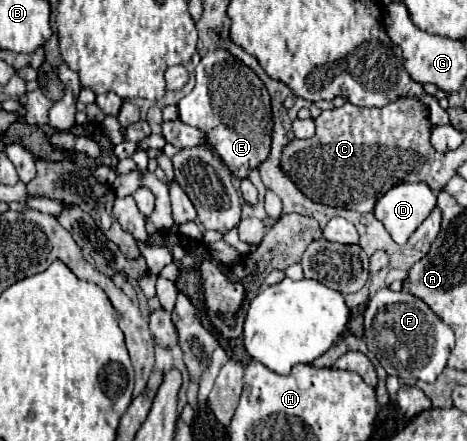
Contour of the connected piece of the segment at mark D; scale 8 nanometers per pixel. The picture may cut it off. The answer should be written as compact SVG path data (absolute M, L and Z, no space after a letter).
M398 184L374 206L374 216L384 224L396 244L404 244L436 206L436 194L426 184Z

